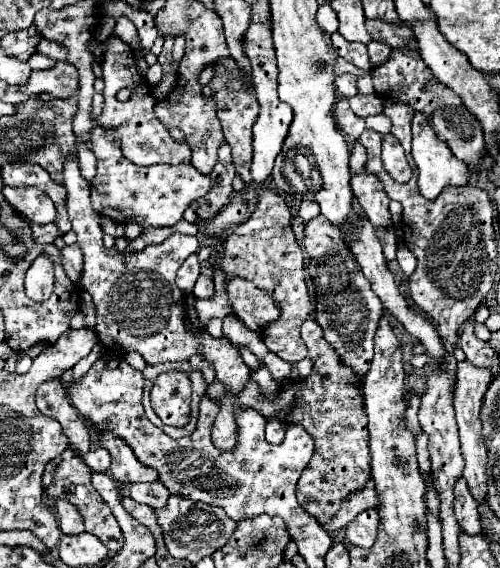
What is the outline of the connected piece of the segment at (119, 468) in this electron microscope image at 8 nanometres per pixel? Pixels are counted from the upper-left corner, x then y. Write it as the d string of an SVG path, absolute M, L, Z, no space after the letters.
M103 433L99 437L99 443L103 449L111 455L111 475L119 483L153 483L159 479L159 475L137 461L131 447L113 433Z

